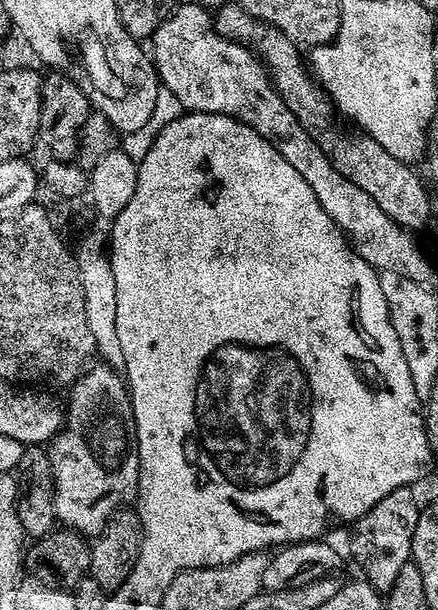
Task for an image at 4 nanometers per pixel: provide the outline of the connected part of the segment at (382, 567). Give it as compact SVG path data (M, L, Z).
M397 487L388 493L364 517L354 520L350 531L350 555L358 562L361 578L372 584L380 593L392 589L400 569L411 562L412 533L416 533L416 521L420 503L414 500L413 490L410 487Z

